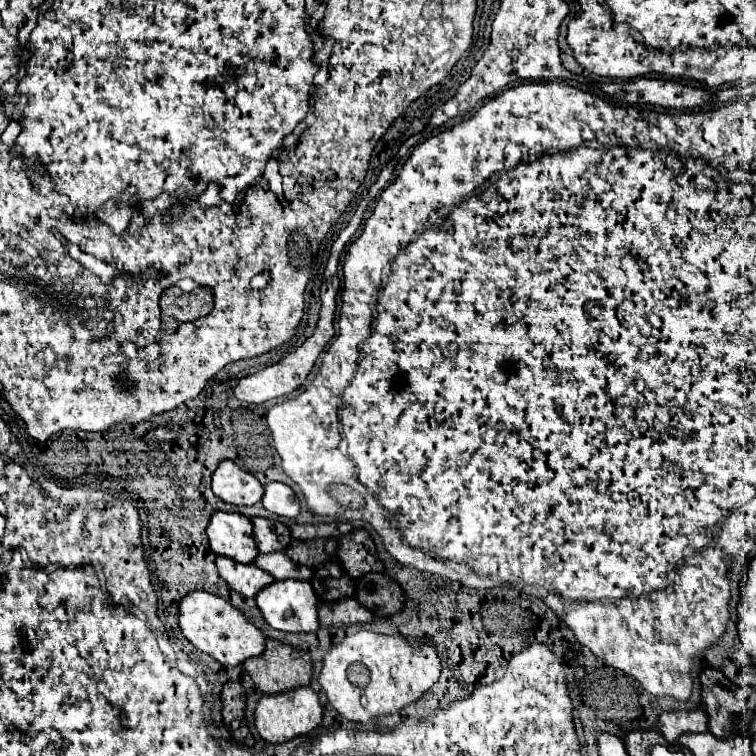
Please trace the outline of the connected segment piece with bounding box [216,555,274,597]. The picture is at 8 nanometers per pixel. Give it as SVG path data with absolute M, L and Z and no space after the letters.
M224 555L216 557L216 567L218 567L220 577L234 591L238 591L240 595L246 595L246 597L254 597L260 589L264 589L266 585L270 585L274 581L272 575L258 569L256 565L236 563L232 559L224 559Z

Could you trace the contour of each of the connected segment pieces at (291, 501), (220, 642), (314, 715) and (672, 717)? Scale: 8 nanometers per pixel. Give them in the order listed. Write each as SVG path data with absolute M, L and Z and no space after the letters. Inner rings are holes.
M272 481L264 487L262 505L274 515L284 515L290 519L294 519L300 513L300 503L294 491L288 485L278 483L278 481Z
M192 591L178 605L178 625L184 637L200 651L208 653L220 665L240 665L264 651L264 635L248 623L248 619L218 595L208 591Z
M296 687L276 695L262 695L254 711L254 725L260 737L268 743L282 743L294 739L296 735L304 735L316 729L320 723L322 723L322 707L318 703L316 693L310 687Z
M674 709L674 711L664 711L658 717L656 727L660 729L660 733L668 743L676 743L676 739L682 733L708 731L708 717L702 709L690 709L690 711Z

